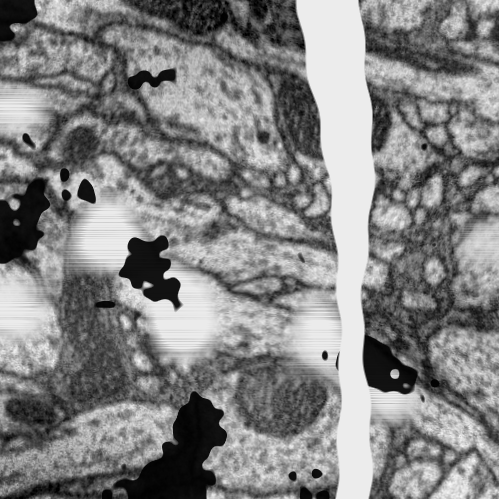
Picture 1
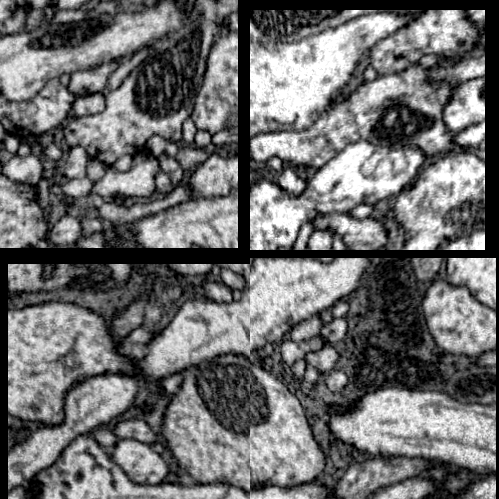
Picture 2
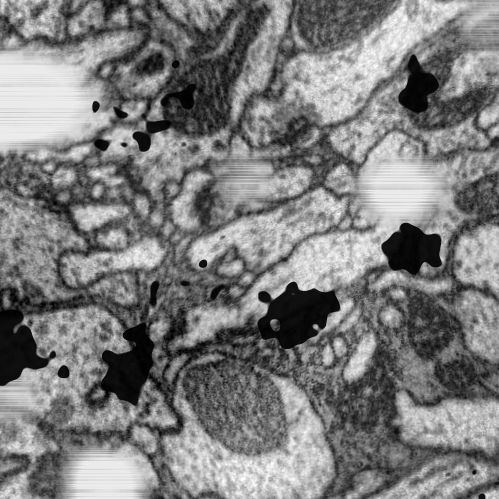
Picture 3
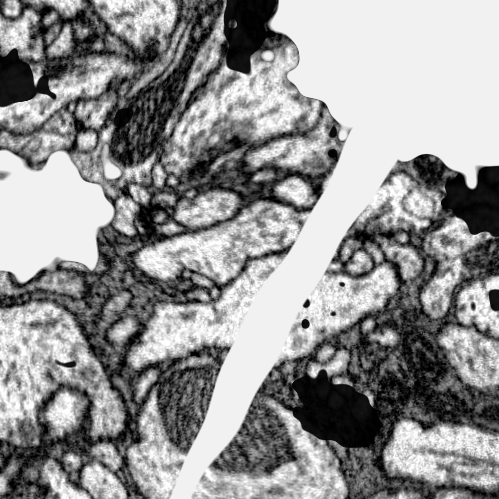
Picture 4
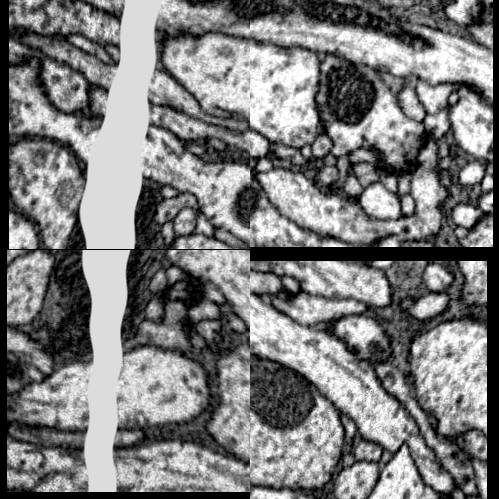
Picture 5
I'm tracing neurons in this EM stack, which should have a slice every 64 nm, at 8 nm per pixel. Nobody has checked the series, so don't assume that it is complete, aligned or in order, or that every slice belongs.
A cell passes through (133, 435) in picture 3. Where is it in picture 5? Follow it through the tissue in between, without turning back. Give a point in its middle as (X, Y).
(364, 450)

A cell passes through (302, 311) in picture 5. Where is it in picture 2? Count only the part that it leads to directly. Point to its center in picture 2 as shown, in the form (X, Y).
(216, 292)

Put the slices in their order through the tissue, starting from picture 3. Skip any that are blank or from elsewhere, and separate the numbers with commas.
3, 4, 2, 1, 5

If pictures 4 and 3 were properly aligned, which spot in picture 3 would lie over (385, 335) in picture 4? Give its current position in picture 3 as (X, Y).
(387, 288)

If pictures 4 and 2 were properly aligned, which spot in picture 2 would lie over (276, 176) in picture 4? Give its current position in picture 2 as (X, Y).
(278, 167)

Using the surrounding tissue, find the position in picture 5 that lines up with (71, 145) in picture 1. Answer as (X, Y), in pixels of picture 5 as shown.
(88, 109)

